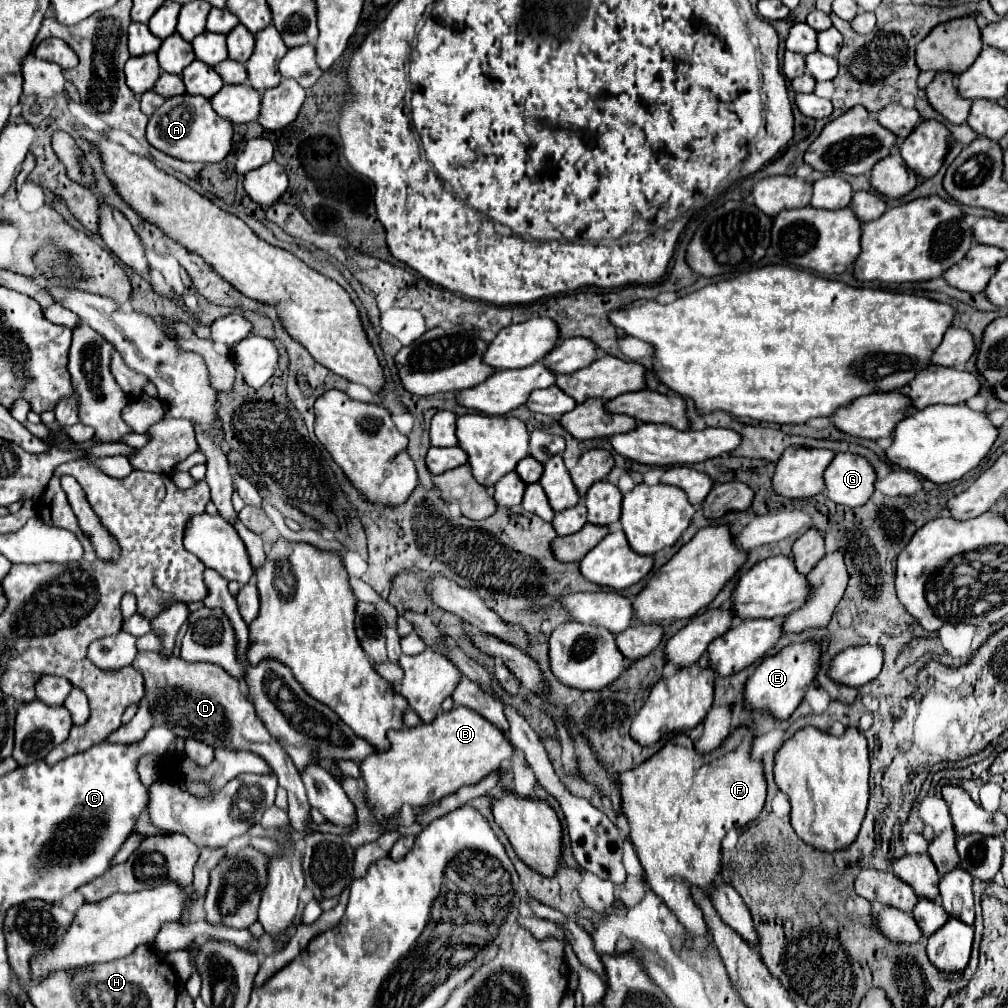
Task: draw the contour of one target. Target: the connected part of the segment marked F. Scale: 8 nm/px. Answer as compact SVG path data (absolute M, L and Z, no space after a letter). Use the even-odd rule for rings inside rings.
M738 726L716 750L712 750L712 752L708 752L708 754L702 754L702 752L696 750L694 742L692 742L686 734L676 734L676 736L674 736L670 742L666 742L648 762L640 764L640 766L634 768L634 770L628 770L628 772L618 774L618 776L620 776L618 780L622 782L624 816L626 816L628 824L630 824L630 838L632 838L632 842L634 842L634 846L636 846L638 858L640 858L642 868L644 868L644 872L646 872L646 880L648 880L652 892L654 892L656 896L660 896L660 898L676 912L678 920L680 920L680 922L686 926L686 930L688 930L690 934L694 934L694 936L706 934L706 922L704 922L704 918L702 918L700 908L694 904L694 900L692 900L692 896L690 896L690 886L700 886L702 890L708 890L708 886L710 886L714 880L718 880L718 872L720 872L720 842L722 842L724 834L726 834L730 828L742 828L742 826L746 826L746 824L748 824L750 820L754 820L754 818L762 812L762 808L764 808L764 800L766 800L764 764L762 764L762 760L754 760L754 758L752 758L752 754L750 754L750 752L752 752L752 742L754 742L754 732L752 732L752 728L748 728L748 726Z

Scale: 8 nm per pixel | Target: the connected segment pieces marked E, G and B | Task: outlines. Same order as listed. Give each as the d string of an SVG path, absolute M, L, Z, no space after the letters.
M806 640L798 644L790 644L780 650L776 656L764 658L764 662L756 668L752 678L748 678L744 688L744 700L748 708L768 710L780 720L786 720L798 704L804 700L806 690L814 684L814 678L820 670L820 640Z
M842 452L836 454L824 472L826 490L824 494L842 506L862 506L874 494L876 470L874 466L858 454Z
M452 708L450 712L440 712L434 722L420 724L416 728L402 728L402 730L390 730L388 740L392 744L386 752L376 752L362 760L360 770L366 780L366 798L368 804L374 810L380 810L382 816L394 816L400 812L402 804L410 806L426 806L428 802L438 802L440 798L456 792L460 786L466 784L478 784L482 778L486 778L492 772L498 772L502 762L512 758L514 748L506 734L482 718L478 712L472 712L470 708Z

